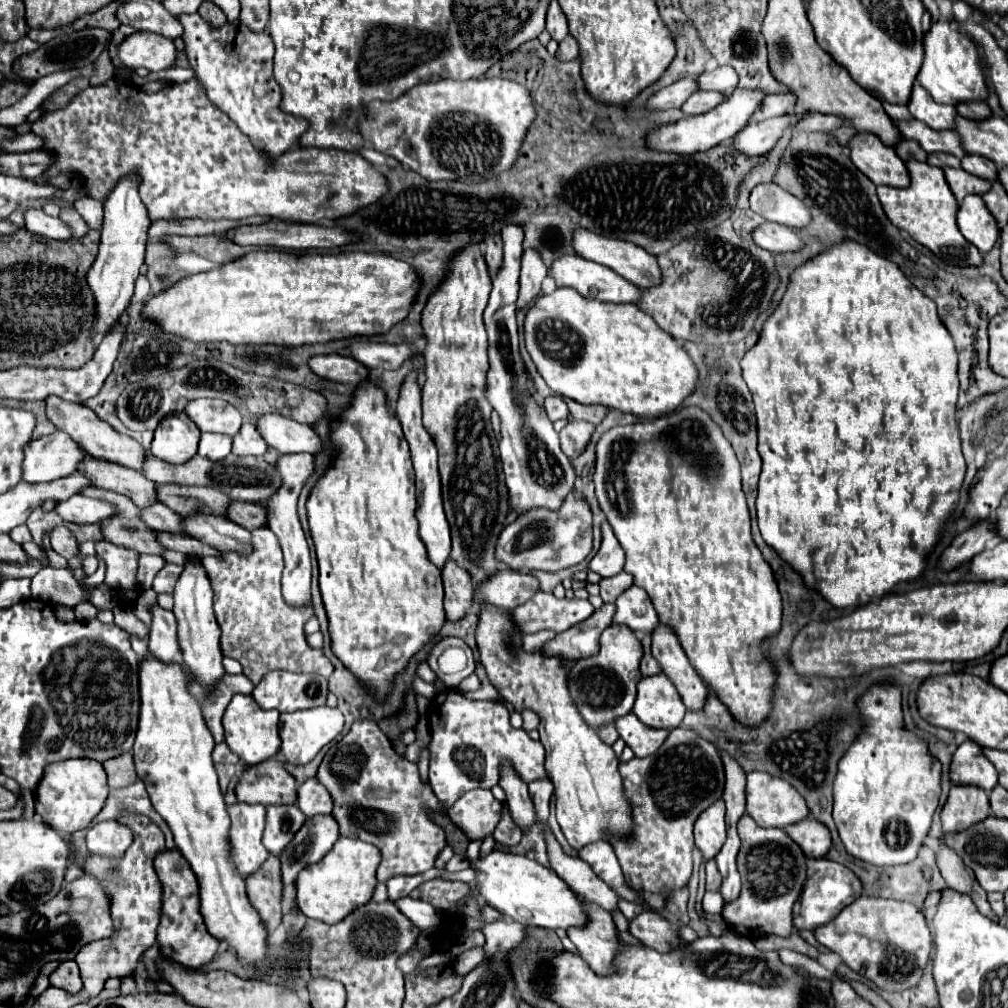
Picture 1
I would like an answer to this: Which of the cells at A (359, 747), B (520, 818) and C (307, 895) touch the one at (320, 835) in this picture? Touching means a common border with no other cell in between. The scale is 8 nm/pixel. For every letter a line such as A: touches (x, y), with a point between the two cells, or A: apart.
A: touches (337, 822)
B: apart
C: touches (317, 861)

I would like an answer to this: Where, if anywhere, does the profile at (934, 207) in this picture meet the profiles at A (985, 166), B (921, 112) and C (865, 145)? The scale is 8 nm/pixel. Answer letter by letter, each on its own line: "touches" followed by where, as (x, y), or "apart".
A: apart
B: apart
C: touches (898, 187)

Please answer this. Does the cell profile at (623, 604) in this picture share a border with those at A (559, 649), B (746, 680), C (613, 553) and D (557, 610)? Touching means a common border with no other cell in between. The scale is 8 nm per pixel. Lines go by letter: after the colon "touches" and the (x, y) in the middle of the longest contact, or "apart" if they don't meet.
A: touches (614, 611)
B: touches (650, 600)
C: apart
D: apart

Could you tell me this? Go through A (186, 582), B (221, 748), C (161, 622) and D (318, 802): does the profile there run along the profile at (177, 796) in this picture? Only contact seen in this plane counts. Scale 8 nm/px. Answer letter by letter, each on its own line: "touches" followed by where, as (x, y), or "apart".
A: touches (186, 669)
B: touches (211, 754)
C: touches (164, 661)
D: apart

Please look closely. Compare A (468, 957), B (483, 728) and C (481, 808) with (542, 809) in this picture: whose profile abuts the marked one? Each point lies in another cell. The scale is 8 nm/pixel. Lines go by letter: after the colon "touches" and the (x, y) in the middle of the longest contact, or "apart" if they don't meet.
A: apart
B: touches (538, 779)
C: apart

